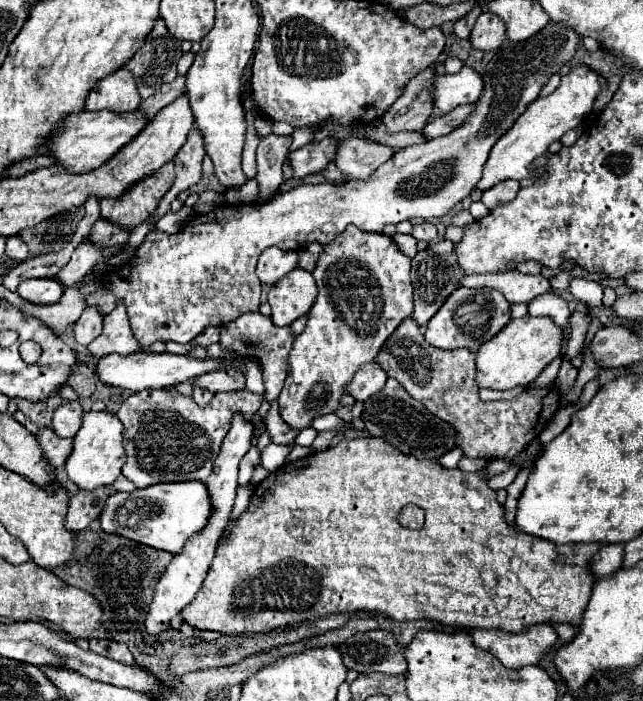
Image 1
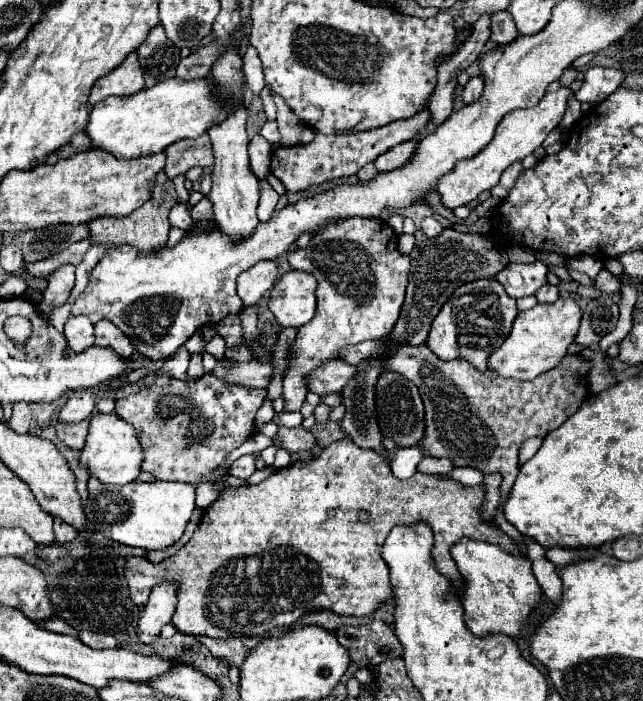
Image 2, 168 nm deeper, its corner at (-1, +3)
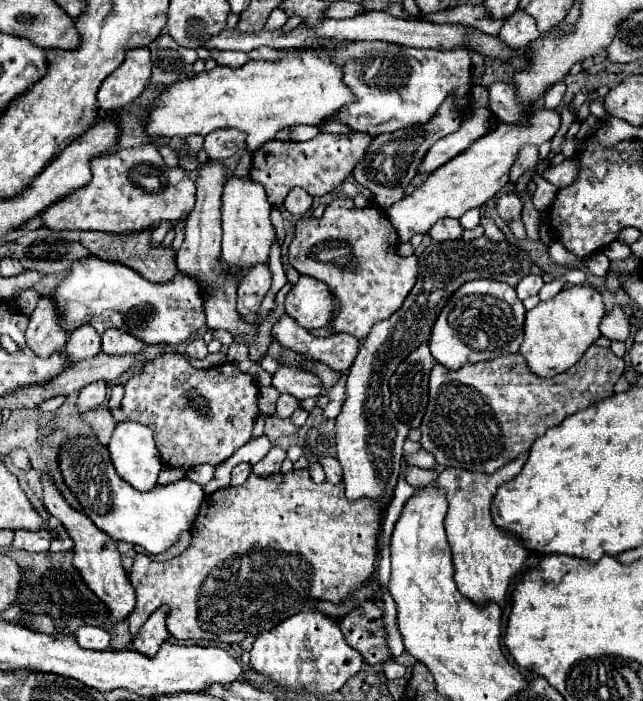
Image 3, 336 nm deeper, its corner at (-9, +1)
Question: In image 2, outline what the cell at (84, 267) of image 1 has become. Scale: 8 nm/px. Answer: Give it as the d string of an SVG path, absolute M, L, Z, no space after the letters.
M65 264L59 270L55 270L49 278L47 288L43 290L43 298L37 306L37 312L41 314L41 318L45 318L49 322L51 312L57 306L63 306L75 286L75 266L73 264Z

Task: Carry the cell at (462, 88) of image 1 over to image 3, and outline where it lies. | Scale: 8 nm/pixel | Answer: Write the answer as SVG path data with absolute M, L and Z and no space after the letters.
M493 82L489 86L487 108L491 110L493 116L497 116L499 122L509 124L525 120L525 116L531 112L531 108L527 108L527 112L515 112L515 88L511 88L511 84L507 82Z

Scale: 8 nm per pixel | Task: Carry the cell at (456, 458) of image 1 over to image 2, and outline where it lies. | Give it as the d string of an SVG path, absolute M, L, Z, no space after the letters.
M411 446L411 448L397 448L393 458L391 458L391 470L397 478L409 478L411 474L417 472L417 464L423 458L421 450Z

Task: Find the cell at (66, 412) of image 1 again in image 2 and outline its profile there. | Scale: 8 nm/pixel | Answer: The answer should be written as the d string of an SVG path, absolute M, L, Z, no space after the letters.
M77 390L71 392L69 400L65 402L65 406L61 408L59 420L61 422L81 422L83 418L91 416L95 408L95 394L91 390Z

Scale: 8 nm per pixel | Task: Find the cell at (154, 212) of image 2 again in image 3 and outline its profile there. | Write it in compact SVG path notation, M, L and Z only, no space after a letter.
M151 228L139 230L139 232L129 232L129 234L109 234L109 232L87 230L87 232L81 232L81 244L87 246L87 250L93 256L103 258L103 260L123 262L123 264L135 268L141 276L147 276L147 280L151 280L151 282L167 282L177 274L175 250L171 246L167 246L167 248L161 248L159 244L151 246L151 236L153 236Z

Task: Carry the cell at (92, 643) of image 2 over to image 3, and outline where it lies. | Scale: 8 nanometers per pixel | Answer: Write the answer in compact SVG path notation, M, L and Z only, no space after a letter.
M79 628L79 632L75 632L79 646L81 648L89 648L89 650L107 650L111 644L111 636L101 630L101 628Z

